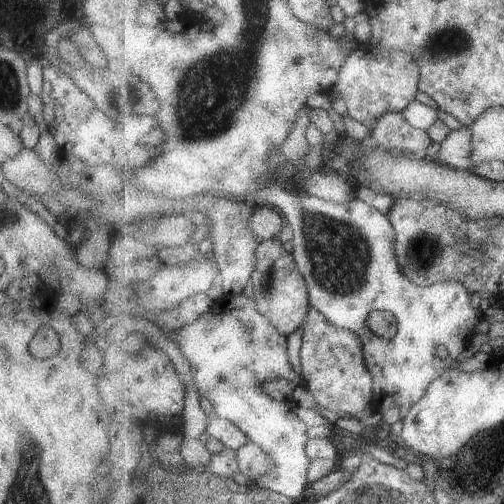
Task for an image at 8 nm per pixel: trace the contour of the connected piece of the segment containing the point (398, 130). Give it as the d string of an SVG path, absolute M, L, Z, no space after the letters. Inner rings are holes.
M394 112L378 118L372 127L374 139L379 147L394 152L425 152L434 144L426 130L412 126L402 112Z

